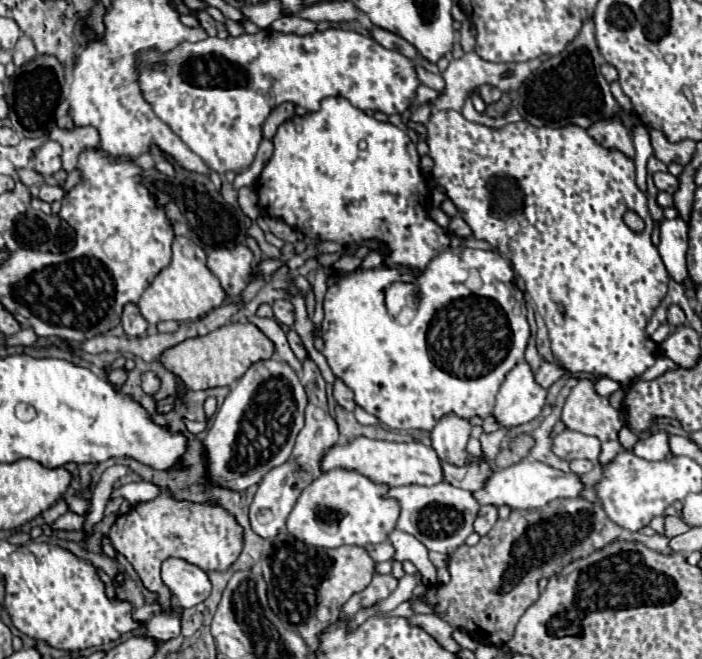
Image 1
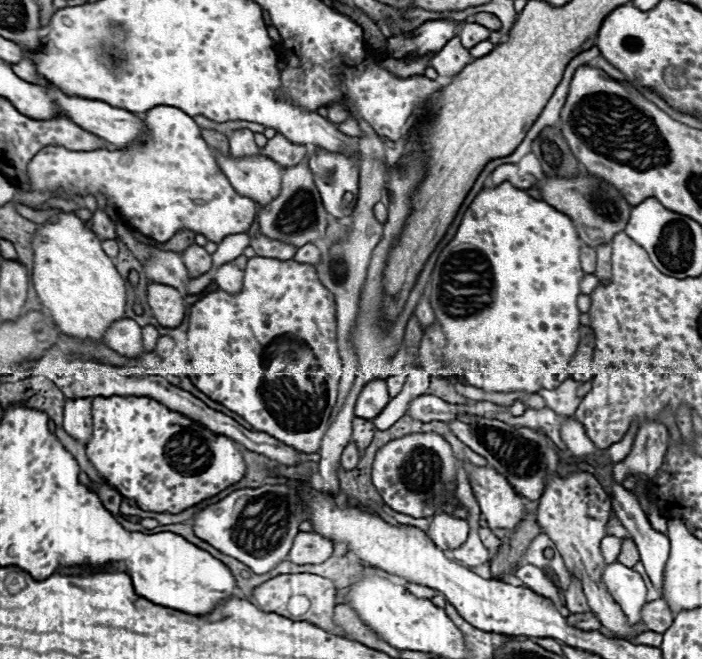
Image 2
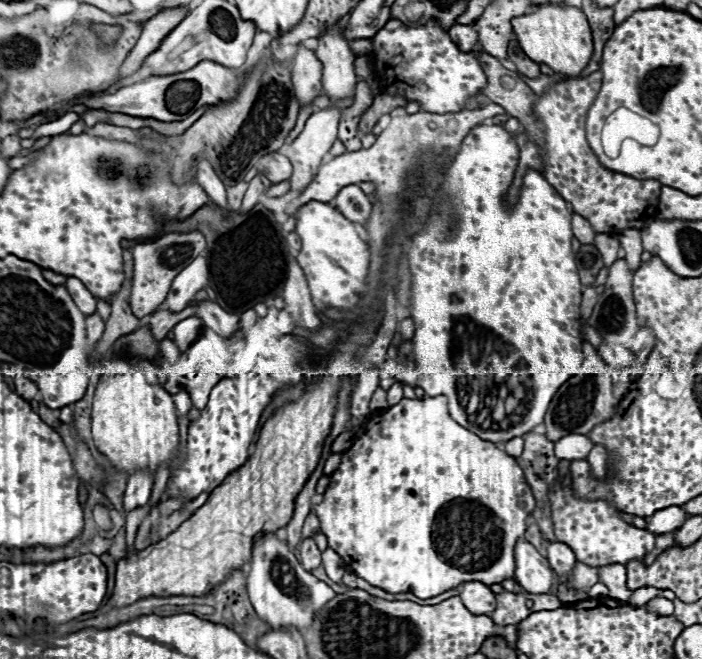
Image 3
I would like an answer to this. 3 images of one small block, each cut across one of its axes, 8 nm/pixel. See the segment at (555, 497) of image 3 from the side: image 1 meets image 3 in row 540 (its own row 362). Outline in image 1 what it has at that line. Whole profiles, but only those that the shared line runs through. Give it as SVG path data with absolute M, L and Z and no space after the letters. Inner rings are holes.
M440 110L434 112L430 116L430 122L426 126L428 130L428 146L430 146L430 158L434 160L434 168L432 168L432 176L436 178L436 182L446 190L448 198L456 204L458 212L462 214L462 218L466 220L466 224L472 228L474 236L480 240L490 242L494 248L498 248L500 254L504 254L516 274L524 280L526 284L526 292L528 296L534 300L538 314L544 318L550 340L552 340L552 352L558 364L562 364L566 370L570 370L570 374L578 374L578 372L586 372L586 374L594 374L594 376L606 376L616 380L622 388L626 388L632 378L638 378L646 372L648 366L652 366L656 362L658 356L658 344L654 344L648 336L646 336L646 324L650 322L654 310L660 306L662 298L668 292L668 272L666 266L662 264L662 258L656 250L656 246L652 244L652 216L648 212L648 198L646 194L636 186L636 166L634 160L628 158L626 154L622 154L620 150L612 150L612 148L604 148L600 146L592 136L588 136L588 132L576 124L568 124L562 128L536 128L526 120L520 122L512 122L506 124L504 128L488 128L484 124L474 124L470 120L466 120L460 112L456 110ZM634 210L638 216L642 216L642 220L646 222L644 232L636 234L632 232L622 216Z

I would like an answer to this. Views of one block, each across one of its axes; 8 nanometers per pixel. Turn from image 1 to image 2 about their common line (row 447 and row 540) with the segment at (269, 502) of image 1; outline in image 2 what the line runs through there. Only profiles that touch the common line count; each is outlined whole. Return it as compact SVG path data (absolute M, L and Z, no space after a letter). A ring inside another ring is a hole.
M300 532L294 538L288 560L294 564L322 564L334 552L334 542L318 532Z

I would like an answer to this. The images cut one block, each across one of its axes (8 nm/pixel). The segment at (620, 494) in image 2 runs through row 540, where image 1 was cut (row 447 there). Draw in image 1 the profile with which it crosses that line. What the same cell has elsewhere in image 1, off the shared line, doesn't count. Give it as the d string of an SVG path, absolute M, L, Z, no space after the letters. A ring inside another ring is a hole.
M652 432L648 436L648 440L638 440L634 446L634 454L644 460L664 460L670 454L668 434L666 432Z

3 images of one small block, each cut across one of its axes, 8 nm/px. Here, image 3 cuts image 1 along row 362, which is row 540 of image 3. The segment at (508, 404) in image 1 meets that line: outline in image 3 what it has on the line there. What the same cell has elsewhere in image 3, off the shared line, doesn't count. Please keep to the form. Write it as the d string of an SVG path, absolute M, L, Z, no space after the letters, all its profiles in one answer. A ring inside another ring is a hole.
M518 540L514 546L514 560L516 560L516 582L528 590L530 594L544 594L550 592L554 572L548 564L548 560L528 542Z

